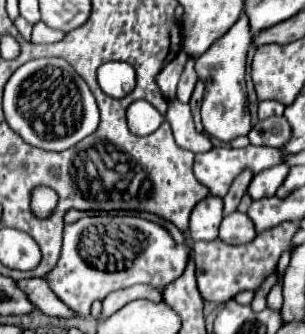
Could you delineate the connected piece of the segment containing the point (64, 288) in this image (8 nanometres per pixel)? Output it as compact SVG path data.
M86 216L74 224L64 226L64 244L62 254L56 268L46 276L50 288L56 296L74 310L80 318L90 316L90 308L94 300L104 300L110 292L134 286L134 284L150 284L154 288L164 288L174 282L186 268L190 248L186 244L176 244L172 236L154 222L148 222L138 216Z

